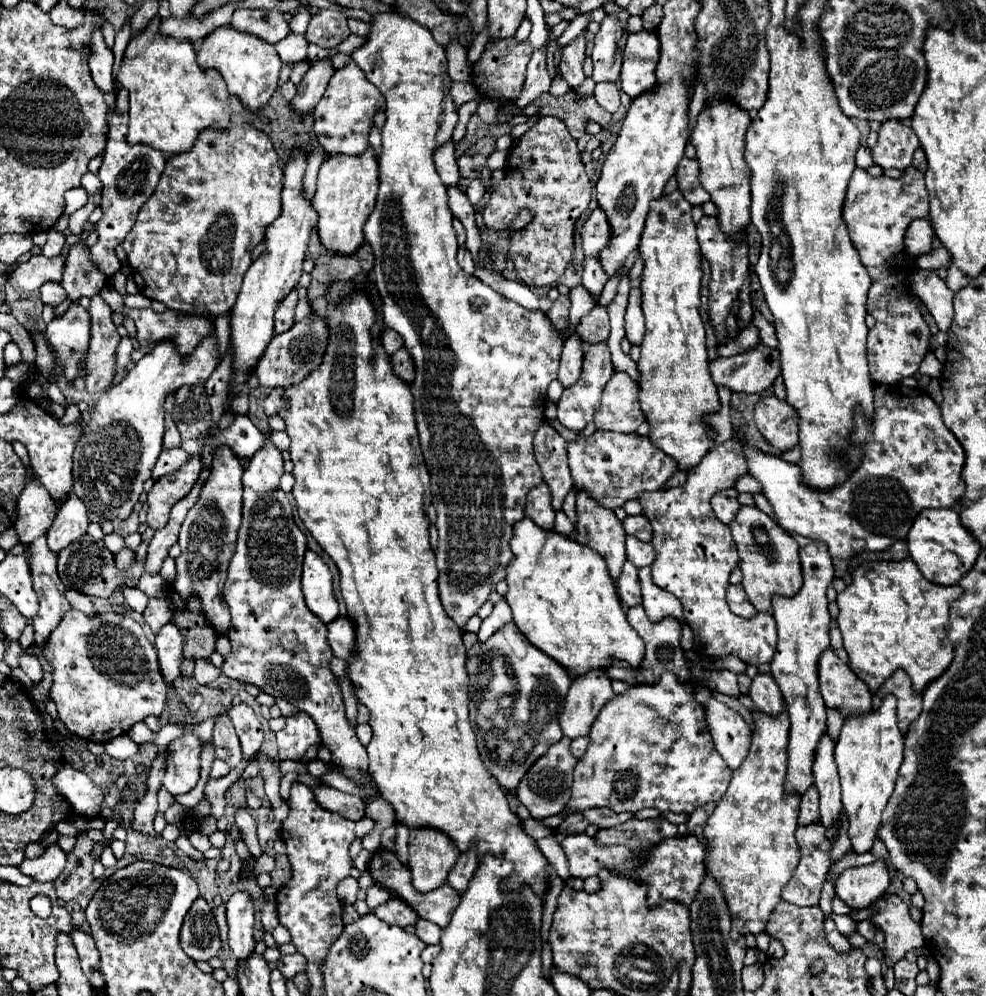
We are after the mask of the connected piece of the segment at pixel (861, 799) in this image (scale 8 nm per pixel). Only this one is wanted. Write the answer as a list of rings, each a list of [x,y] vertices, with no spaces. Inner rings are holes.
[[[886,696],[880,710],[872,710],[862,718],[848,718],[848,722],[844,722],[842,726],[834,756],[842,784],[842,804],[850,822],[848,836],[852,842],[852,850],[858,854],[870,852],[874,846],[874,838],[882,822],[882,810],[892,796],[898,768],[902,764],[902,750],[904,736],[898,730],[894,696]]]

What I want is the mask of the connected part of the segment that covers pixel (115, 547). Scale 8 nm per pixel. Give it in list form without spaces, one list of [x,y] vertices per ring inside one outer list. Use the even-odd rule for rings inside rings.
[[[108,534],[108,536],[104,536],[104,546],[106,546],[112,554],[116,554],[118,550],[124,548],[124,538],[118,536],[118,534]]]

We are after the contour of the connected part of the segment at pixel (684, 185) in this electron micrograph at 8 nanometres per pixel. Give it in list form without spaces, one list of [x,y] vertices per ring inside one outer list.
[[[682,158],[682,162],[678,164],[676,170],[676,180],[678,180],[678,190],[684,194],[684,198],[692,204],[704,204],[710,200],[708,192],[702,188],[700,180],[698,180],[698,162],[690,160],[690,158]]]

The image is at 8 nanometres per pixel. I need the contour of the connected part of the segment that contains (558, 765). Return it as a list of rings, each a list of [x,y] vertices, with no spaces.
[[[562,738],[558,744],[552,744],[548,752],[538,758],[532,768],[522,778],[516,796],[518,800],[530,810],[530,816],[534,820],[544,820],[548,816],[560,814],[566,808],[566,802],[570,800],[570,788],[572,788],[572,770],[576,766],[576,758],[570,752],[570,740]]]

